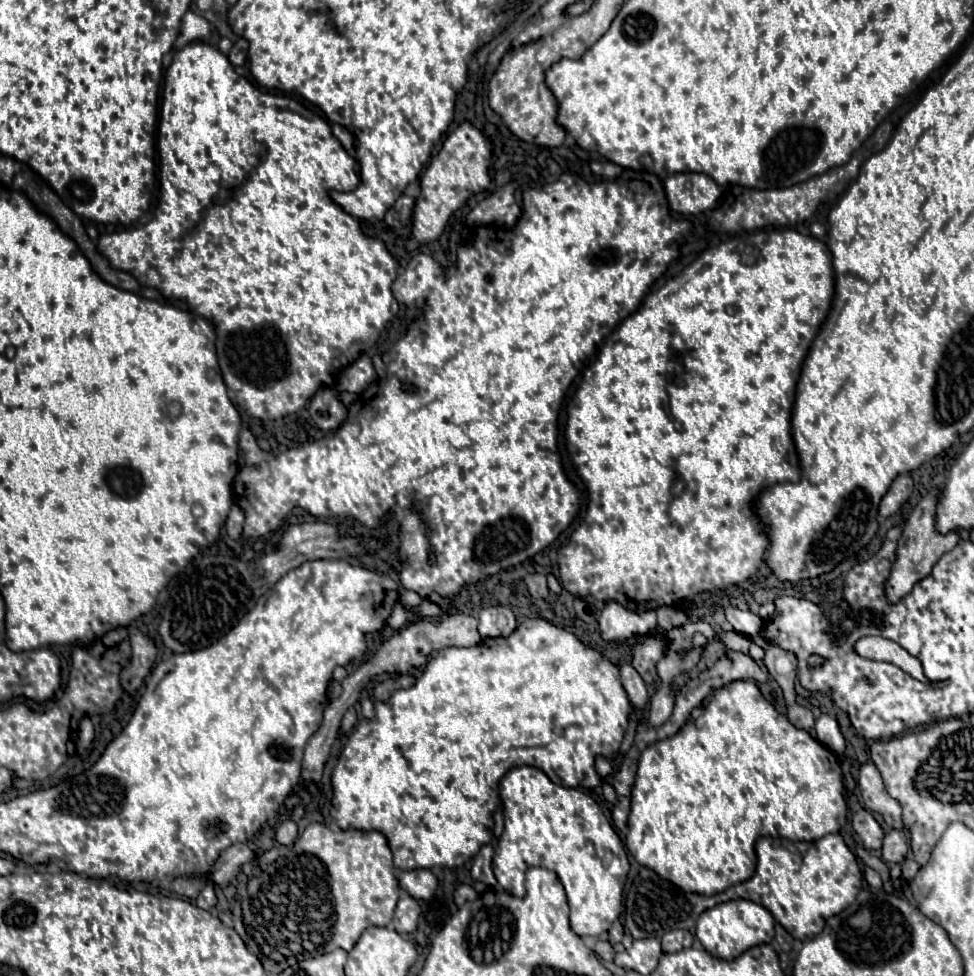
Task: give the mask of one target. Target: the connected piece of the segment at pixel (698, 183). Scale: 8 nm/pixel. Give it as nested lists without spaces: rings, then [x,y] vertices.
[[[697,172],[671,174],[664,181],[664,189],[670,209],[683,216],[713,210],[723,197],[721,187],[713,178]]]

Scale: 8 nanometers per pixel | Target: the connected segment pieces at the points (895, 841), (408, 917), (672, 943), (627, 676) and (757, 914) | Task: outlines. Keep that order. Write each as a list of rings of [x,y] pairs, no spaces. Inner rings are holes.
[[[889,830],[883,840],[881,856],[885,862],[903,862],[909,850],[909,842],[903,830]]]
[[[401,894],[391,924],[393,924],[393,928],[395,928],[397,932],[411,934],[411,932],[415,932],[415,928],[417,928],[419,914],[421,914],[419,902],[417,902],[413,896],[409,896],[409,894]]]
[[[671,930],[667,932],[662,940],[661,947],[664,952],[673,953],[682,949],[690,948],[694,937],[687,930]]]
[[[623,660],[623,662],[619,662],[619,666],[621,666],[623,688],[625,688],[625,692],[629,694],[631,704],[633,704],[637,710],[645,710],[647,704],[649,704],[649,692],[647,692],[645,682],[643,682],[641,676],[637,674],[637,670],[629,666],[629,662]]]
[[[729,900],[723,904],[717,904],[715,908],[703,912],[697,920],[697,932],[695,936],[703,944],[703,948],[721,958],[721,960],[733,960],[741,956],[745,950],[757,946],[757,944],[767,944],[775,936],[775,920],[767,908],[763,908],[757,902],[751,900]]]

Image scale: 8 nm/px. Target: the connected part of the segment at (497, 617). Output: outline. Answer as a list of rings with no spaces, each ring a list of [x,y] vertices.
[[[491,606],[483,608],[479,614],[479,634],[481,638],[495,638],[507,636],[515,628],[515,616],[505,606]]]

